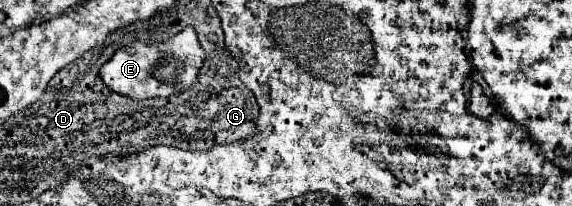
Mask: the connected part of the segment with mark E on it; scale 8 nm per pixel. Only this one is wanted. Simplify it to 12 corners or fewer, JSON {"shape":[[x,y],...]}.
{"shape":[[193,27],[133,41],[101,67],[129,99],[191,89],[203,67]]}

